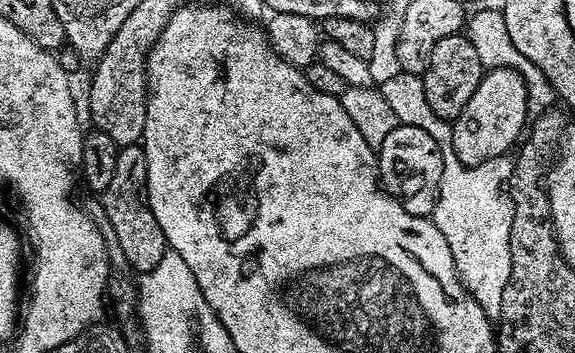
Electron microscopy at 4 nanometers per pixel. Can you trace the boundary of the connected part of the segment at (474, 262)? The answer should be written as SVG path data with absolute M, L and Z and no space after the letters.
M401 72L395 77L391 77L386 83L378 86L380 94L386 96L386 104L390 104L390 109L394 112L397 123L401 126L413 126L422 128L434 136L438 148L442 152L442 180L440 181L440 191L434 212L430 215L430 220L438 228L440 237L446 240L448 254L454 256L456 271L460 277L459 285L482 304L486 316L493 320L499 319L502 312L502 292L506 288L506 280L510 280L510 220L514 220L514 204L510 200L508 185L512 175L511 157L491 158L477 166L464 166L462 160L454 152L452 143L452 127L449 119L434 116L434 111L430 104L426 104L426 88L424 80L418 74L406 74Z

